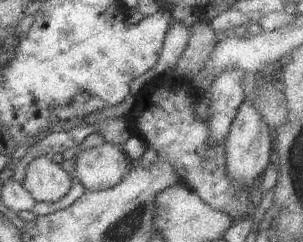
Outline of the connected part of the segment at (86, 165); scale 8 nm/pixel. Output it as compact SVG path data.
M112 143L76 150L77 179L88 191L101 191L120 182L132 166L122 147Z

